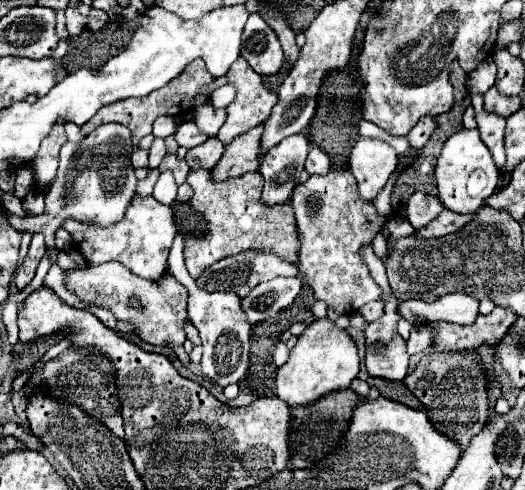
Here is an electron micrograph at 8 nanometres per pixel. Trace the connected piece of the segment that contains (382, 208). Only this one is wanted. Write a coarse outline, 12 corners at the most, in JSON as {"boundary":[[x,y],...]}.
{"boundary":[[398,172],[388,180],[382,196],[374,200],[376,214],[388,218],[390,192]]}

